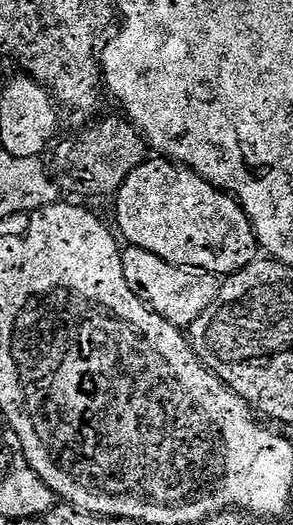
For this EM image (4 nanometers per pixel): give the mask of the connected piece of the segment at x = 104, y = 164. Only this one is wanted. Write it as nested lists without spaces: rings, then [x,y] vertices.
[[[110,116],[102,122],[97,121],[79,131],[76,138],[55,143],[51,151],[50,173],[63,193],[65,190],[66,193],[76,196],[115,195],[126,176],[140,164],[142,155],[136,148],[140,144],[139,133],[128,119],[119,117]]]

